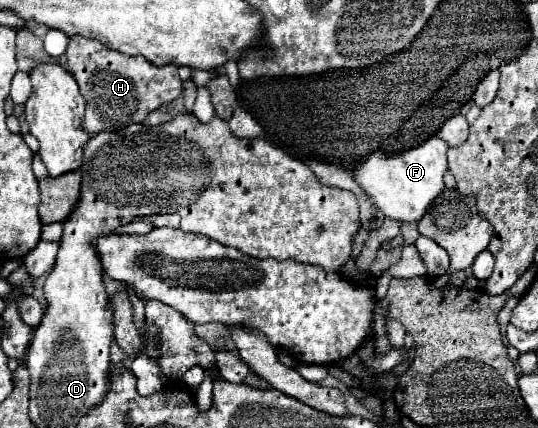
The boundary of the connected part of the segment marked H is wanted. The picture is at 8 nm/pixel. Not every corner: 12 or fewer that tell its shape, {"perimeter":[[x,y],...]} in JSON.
{"perimeter":[[76,35],[66,69],[90,135],[142,123],[178,99],[174,65],[154,67]]}

